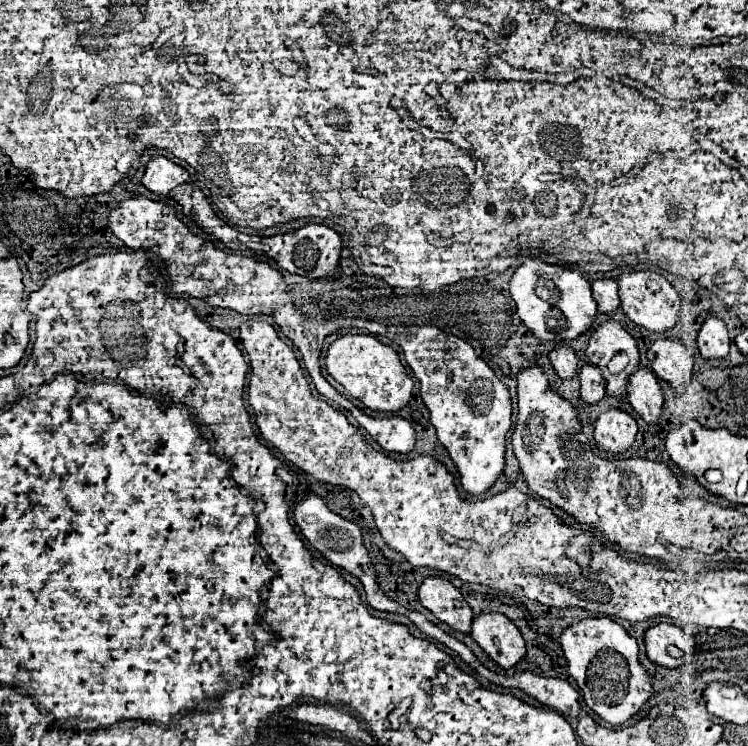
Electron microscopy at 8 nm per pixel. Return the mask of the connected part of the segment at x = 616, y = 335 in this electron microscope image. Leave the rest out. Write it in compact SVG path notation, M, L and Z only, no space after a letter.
M604 320L590 334L586 356L588 362L596 364L602 370L608 394L626 396L628 374L634 372L640 356L636 340L616 320Z

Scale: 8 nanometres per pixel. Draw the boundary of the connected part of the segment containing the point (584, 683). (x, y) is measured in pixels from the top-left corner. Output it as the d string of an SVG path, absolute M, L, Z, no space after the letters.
M608 616L582 618L562 630L560 646L586 706L608 724L622 726L652 696L654 690L648 682L648 674L638 662L638 644L616 620Z

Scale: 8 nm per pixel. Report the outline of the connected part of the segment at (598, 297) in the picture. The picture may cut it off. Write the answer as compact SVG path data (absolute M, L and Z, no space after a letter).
M598 278L592 282L592 296L598 304L598 312L610 314L620 306L618 284L612 278Z

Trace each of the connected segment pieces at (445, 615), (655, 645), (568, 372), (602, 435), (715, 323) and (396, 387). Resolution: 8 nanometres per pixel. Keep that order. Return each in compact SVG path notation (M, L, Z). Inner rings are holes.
M428 576L418 590L420 602L428 608L440 622L450 624L454 630L464 634L470 632L472 624L472 610L466 604L460 590L444 576Z
M660 622L656 626L650 626L644 634L644 646L646 646L646 656L666 668L676 668L682 666L686 662L686 658L694 652L694 638L690 634L686 634L682 628L668 624L668 622ZM674 644L680 648L682 658L670 658L666 654L666 646Z
M558 344L550 354L548 354L556 374L560 378L572 378L574 372L576 372L576 366L578 366L578 360L576 360L576 354L574 350L568 346L568 344Z
M610 408L608 412L600 414L594 426L596 444L612 454L624 452L634 442L636 432L638 432L638 424L634 416L620 408Z
M708 316L698 334L698 350L702 358L722 358L728 354L730 336L726 322L718 316Z
M344 334L338 340L334 340L328 346L326 358L324 358L328 374L340 382L346 392L354 398L358 398L366 408L380 410L380 412L396 412L402 406L408 404L412 396L412 380L406 374L406 368L402 366L398 352L382 344L372 334Z

